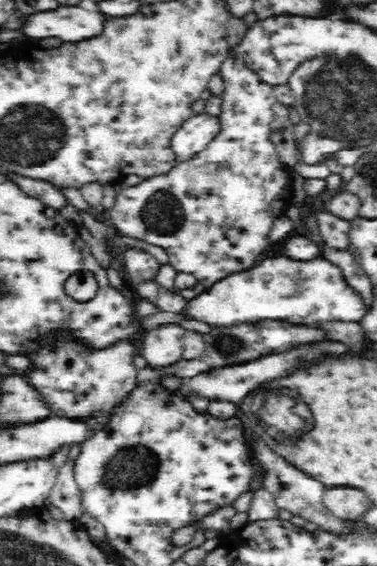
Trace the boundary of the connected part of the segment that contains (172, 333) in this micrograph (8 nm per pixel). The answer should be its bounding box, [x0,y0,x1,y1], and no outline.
[139,324,185,369]

